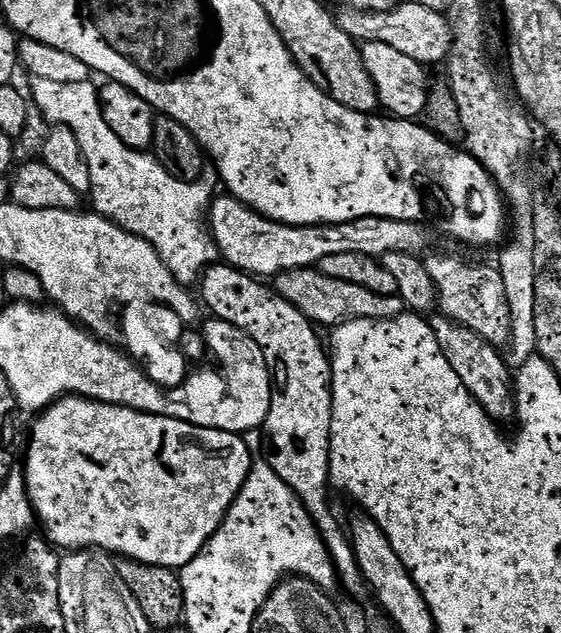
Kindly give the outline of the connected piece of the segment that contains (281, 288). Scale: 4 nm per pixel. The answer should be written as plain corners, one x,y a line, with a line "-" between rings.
318,268
307,270
289,270
286,274
277,274
274,289
287,302
294,304
302,316
306,316
317,327
335,328
350,320
370,320
371,318
396,318
405,313
404,301
399,294
382,296
370,292
370,288
358,288
358,284
346,284
346,280
334,280

